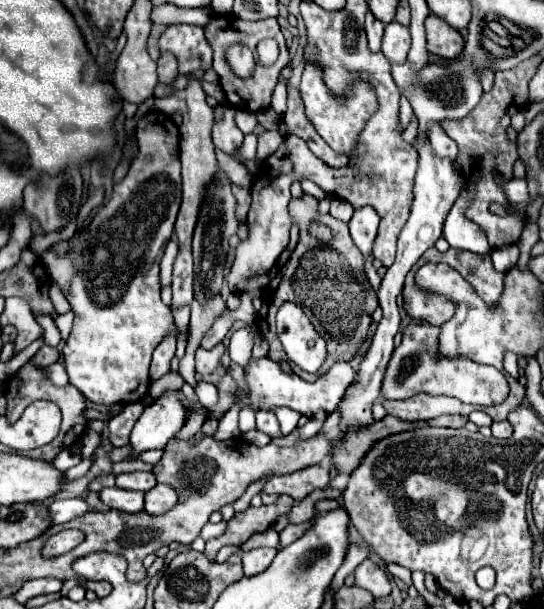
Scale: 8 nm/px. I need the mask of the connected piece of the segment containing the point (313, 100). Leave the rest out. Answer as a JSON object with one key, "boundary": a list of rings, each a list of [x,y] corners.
{"boundary":[[[306,64],[304,74],[302,74],[302,82],[300,82],[300,92],[306,104],[306,114],[308,120],[314,124],[316,132],[326,140],[326,144],[338,152],[338,154],[350,154],[356,146],[358,134],[364,128],[364,122],[376,112],[378,102],[376,102],[376,94],[372,90],[372,86],[364,80],[356,80],[354,86],[348,90],[348,96],[344,100],[334,98],[328,88],[322,82],[322,70],[314,64]]]}

